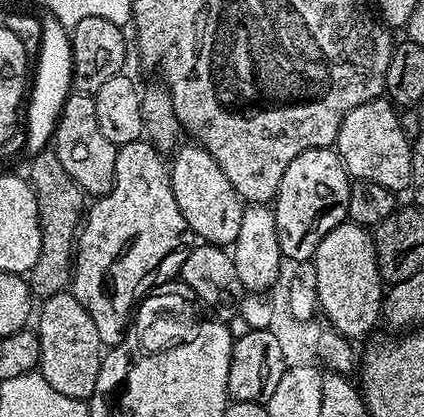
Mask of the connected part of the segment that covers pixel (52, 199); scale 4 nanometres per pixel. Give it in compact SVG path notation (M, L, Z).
M56 150L39 151L32 158L33 164L29 167L27 178L37 195L37 208L41 218L41 256L31 272L31 290L34 296L48 297L70 286L71 252L79 234L79 224L87 207L87 199L81 188L69 178L67 169L63 169Z

